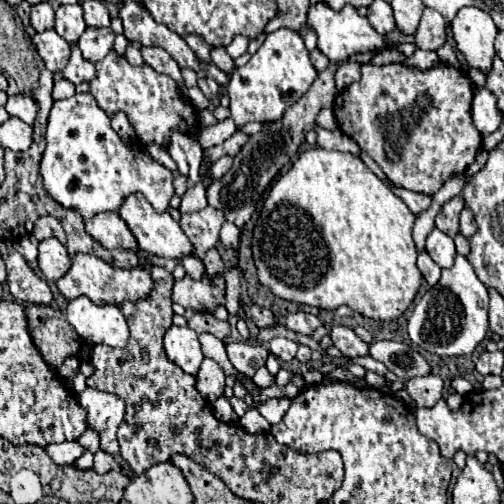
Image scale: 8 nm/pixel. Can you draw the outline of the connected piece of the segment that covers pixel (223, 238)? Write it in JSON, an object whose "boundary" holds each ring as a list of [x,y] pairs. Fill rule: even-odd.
{"boundary":[[[224,222],[222,230],[220,230],[220,242],[228,248],[236,248],[238,242],[240,242],[240,230],[234,224]]]}

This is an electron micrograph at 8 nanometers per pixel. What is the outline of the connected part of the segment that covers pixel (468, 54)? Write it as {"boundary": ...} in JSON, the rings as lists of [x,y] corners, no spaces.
{"boundary":[[[462,8],[452,20],[452,32],[468,66],[480,68],[486,74],[492,66],[494,38],[498,34],[492,18],[480,8]]]}

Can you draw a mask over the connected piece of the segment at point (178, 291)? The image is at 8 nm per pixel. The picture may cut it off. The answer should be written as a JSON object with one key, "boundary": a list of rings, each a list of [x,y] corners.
{"boundary":[[[206,272],[202,280],[194,280],[188,274],[172,288],[172,300],[192,312],[214,312],[226,304],[226,280],[224,276],[212,278]]]}

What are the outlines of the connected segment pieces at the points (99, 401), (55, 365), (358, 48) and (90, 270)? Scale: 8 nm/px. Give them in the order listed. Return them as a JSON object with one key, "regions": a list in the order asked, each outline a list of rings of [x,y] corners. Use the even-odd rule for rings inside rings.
{"regions":[[[[86,388],[84,392],[80,392],[78,402],[88,412],[88,428],[98,430],[100,434],[100,448],[112,454],[128,472],[128,464],[120,458],[116,440],[116,430],[124,420],[124,402],[114,394],[106,394],[94,388]]],[[[30,306],[28,320],[34,344],[52,370],[58,370],[64,358],[78,354],[80,340],[58,308]]],[[[326,2],[310,4],[306,28],[316,32],[316,36],[318,36],[318,50],[322,54],[326,54],[330,58],[330,62],[340,62],[340,60],[346,60],[350,54],[376,50],[376,48],[380,48],[384,44],[384,36],[378,34],[370,26],[368,18],[366,16],[360,16],[354,6],[344,6],[342,10],[336,12]]],[[[136,248],[136,256],[138,256],[138,266],[134,268],[120,268],[112,262],[100,260],[96,254],[76,254],[72,258],[72,266],[70,270],[56,282],[58,290],[66,296],[66,300],[74,300],[78,296],[88,296],[94,304],[116,304],[120,306],[124,300],[144,300],[150,296],[152,288],[154,288],[154,280],[152,280],[152,268],[154,264],[148,260],[152,254],[144,252],[142,248]]]]}

